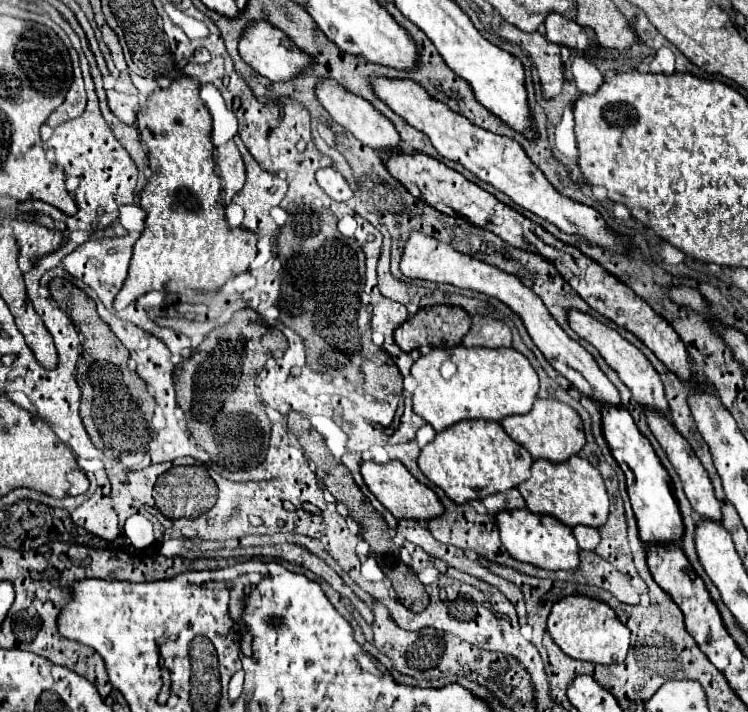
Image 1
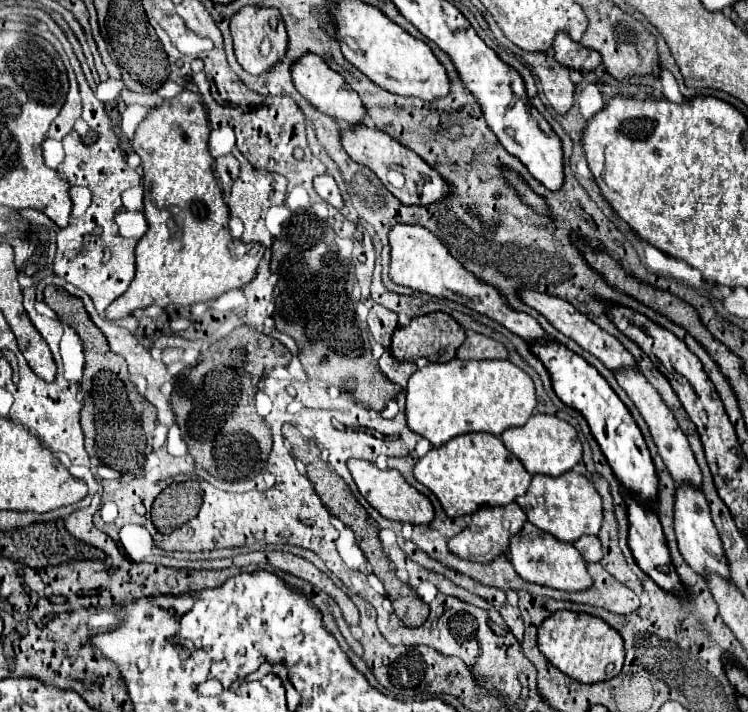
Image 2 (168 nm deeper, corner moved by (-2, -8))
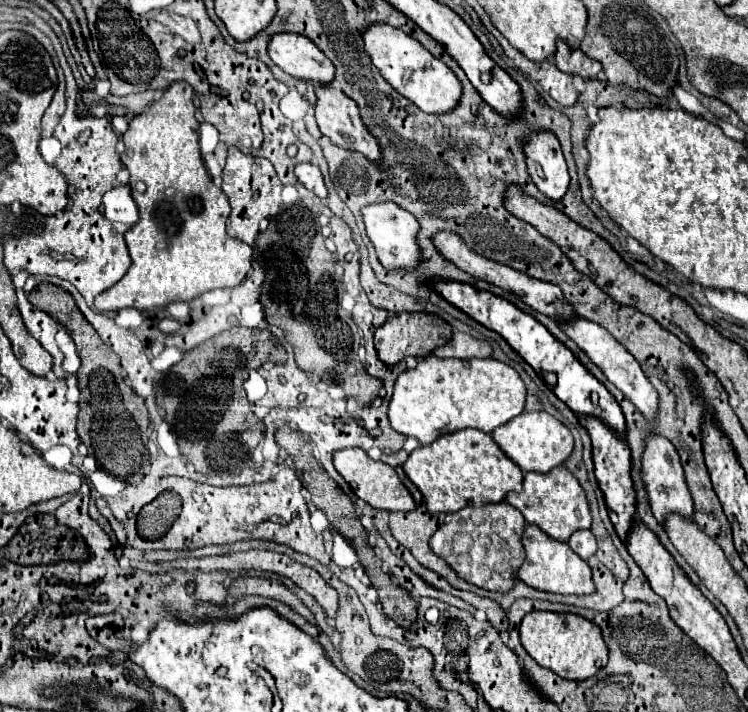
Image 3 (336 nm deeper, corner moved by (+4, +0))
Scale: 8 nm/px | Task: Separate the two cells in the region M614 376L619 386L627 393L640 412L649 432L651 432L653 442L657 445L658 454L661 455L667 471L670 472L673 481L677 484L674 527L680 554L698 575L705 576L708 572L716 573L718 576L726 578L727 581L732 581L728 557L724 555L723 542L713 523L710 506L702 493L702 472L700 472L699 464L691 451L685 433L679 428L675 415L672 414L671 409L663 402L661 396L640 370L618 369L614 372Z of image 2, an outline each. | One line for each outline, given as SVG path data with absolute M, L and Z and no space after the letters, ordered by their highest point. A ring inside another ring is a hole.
M624 368L614 372L617 383L627 393L627 396L634 402L637 410L640 412L643 421L646 423L653 442L657 445L658 454L661 455L667 471L670 472L672 479L676 484L686 482L687 485L694 485L698 491L702 491L702 472L699 464L691 451L691 446L683 430L679 428L679 423L671 409L663 402L658 392L651 386L650 381L638 369Z
M686 482L676 485L676 501L674 507L674 527L679 552L685 562L698 575L708 572L716 573L727 581L732 581L729 571L728 557L724 555L723 542L720 540L719 531L716 531L715 524L710 512L710 506L702 491L698 491L694 485L687 485Z

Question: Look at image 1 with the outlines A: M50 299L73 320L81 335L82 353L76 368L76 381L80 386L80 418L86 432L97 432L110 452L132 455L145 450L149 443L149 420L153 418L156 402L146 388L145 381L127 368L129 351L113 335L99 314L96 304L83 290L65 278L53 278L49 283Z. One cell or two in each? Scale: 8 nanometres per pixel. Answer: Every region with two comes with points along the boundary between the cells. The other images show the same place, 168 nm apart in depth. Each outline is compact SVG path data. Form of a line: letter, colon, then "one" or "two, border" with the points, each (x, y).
A: one

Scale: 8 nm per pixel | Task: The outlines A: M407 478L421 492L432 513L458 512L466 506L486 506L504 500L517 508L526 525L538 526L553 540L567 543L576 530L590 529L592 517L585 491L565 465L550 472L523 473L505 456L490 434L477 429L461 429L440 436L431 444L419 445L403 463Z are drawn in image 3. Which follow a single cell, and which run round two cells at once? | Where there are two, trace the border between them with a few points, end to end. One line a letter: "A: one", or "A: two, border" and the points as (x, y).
A: two, border (524, 473), (521, 488), (518, 491), (510, 491), (504, 498)

